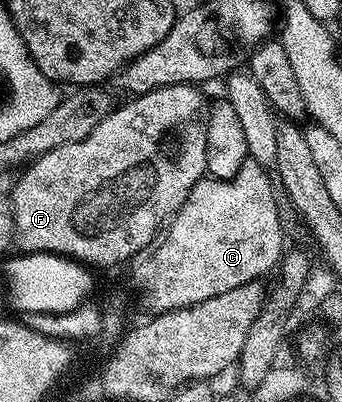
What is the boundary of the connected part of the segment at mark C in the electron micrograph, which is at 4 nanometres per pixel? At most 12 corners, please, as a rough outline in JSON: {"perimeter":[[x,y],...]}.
{"perimeter":[[272,174],[202,177],[129,262],[152,314],[266,278]]}

